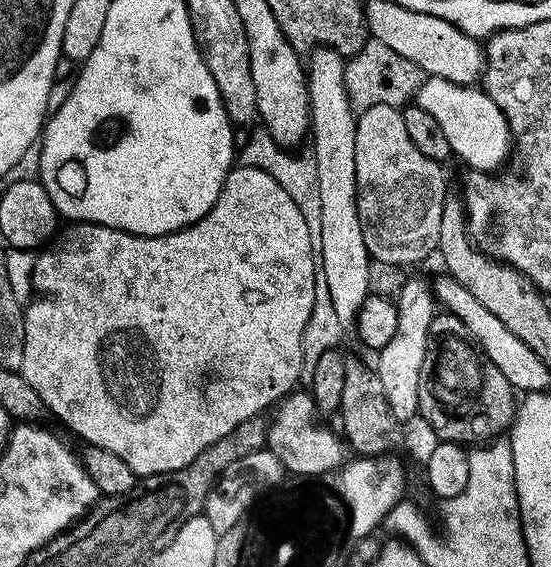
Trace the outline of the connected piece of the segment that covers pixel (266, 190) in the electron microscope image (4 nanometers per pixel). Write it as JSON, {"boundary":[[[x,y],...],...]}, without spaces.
{"boundary":[[[242,166],[232,167],[231,171],[227,173],[221,194],[209,210],[209,214],[202,216],[196,224],[182,228],[179,232],[170,232],[167,236],[134,236],[116,228],[106,228],[100,224],[84,224],[82,222],[71,222],[66,226],[68,228],[64,227],[50,241],[49,246],[44,247],[35,258],[35,269],[33,270],[35,297],[26,305],[23,317],[25,322],[25,358],[21,371],[25,382],[29,382],[29,386],[33,386],[33,390],[37,390],[44,409],[50,415],[52,412],[61,423],[68,424],[84,440],[82,442],[84,445],[107,448],[113,454],[117,454],[117,458],[121,458],[125,462],[125,466],[132,468],[136,477],[139,478],[181,470],[185,466],[189,466],[193,462],[193,458],[197,458],[197,454],[201,454],[201,450],[213,446],[213,442],[217,442],[217,438],[225,438],[225,434],[229,434],[237,426],[241,426],[241,422],[245,422],[245,418],[253,418],[266,413],[267,407],[270,409],[272,406],[278,405],[279,401],[298,385],[295,383],[300,383],[303,374],[303,331],[309,322],[309,314],[313,314],[313,298],[315,297],[315,281],[317,279],[317,245],[309,238],[309,226],[305,226],[305,218],[301,218],[301,210],[297,210],[297,202],[293,202],[293,198],[289,198],[289,194],[285,194],[285,190],[281,190],[281,186],[277,186],[277,182],[273,182],[273,178],[269,178],[269,174],[265,174],[265,170]]]}

